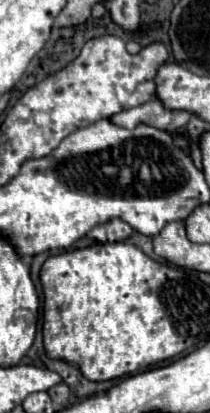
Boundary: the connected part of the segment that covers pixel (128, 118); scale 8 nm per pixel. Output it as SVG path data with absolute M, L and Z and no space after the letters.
M150 99L144 105L138 105L128 111L120 111L120 113L112 115L110 123L116 123L118 127L124 127L124 129L132 129L132 127L138 127L140 123L144 123L144 125L156 127L160 131L174 133L176 129L186 127L188 119L190 119L190 113L168 111L168 109L164 109L164 105L158 99Z

